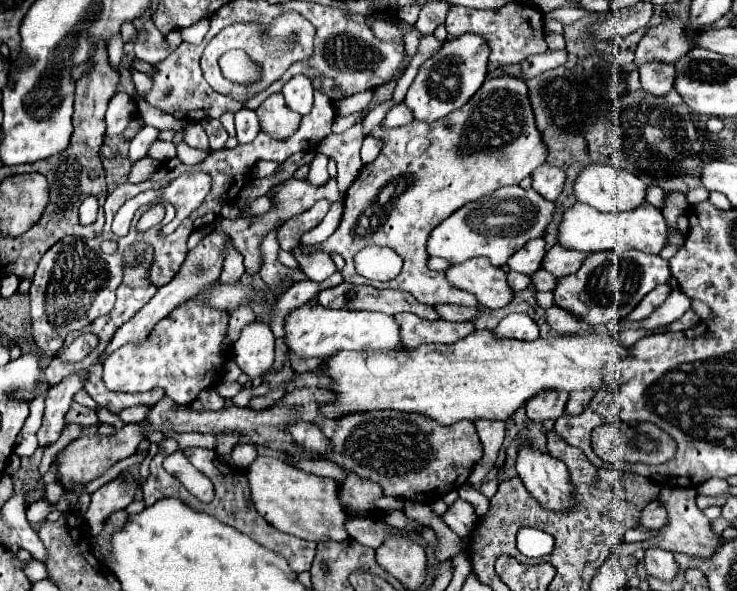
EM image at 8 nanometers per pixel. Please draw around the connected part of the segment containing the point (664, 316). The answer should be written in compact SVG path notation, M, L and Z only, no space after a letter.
M672 290L672 294L666 298L666 302L646 320L642 322L626 322L626 328L658 328L658 326L668 326L674 320L678 320L688 308L692 300L682 292L682 290Z

